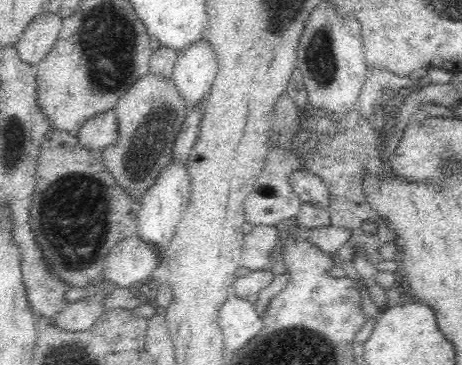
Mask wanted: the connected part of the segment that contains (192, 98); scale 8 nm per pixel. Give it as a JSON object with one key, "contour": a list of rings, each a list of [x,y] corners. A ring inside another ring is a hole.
{"contour":[[[206,40],[189,45],[177,58],[171,78],[183,97],[187,110],[198,107],[207,100],[218,71],[213,47]]]}

